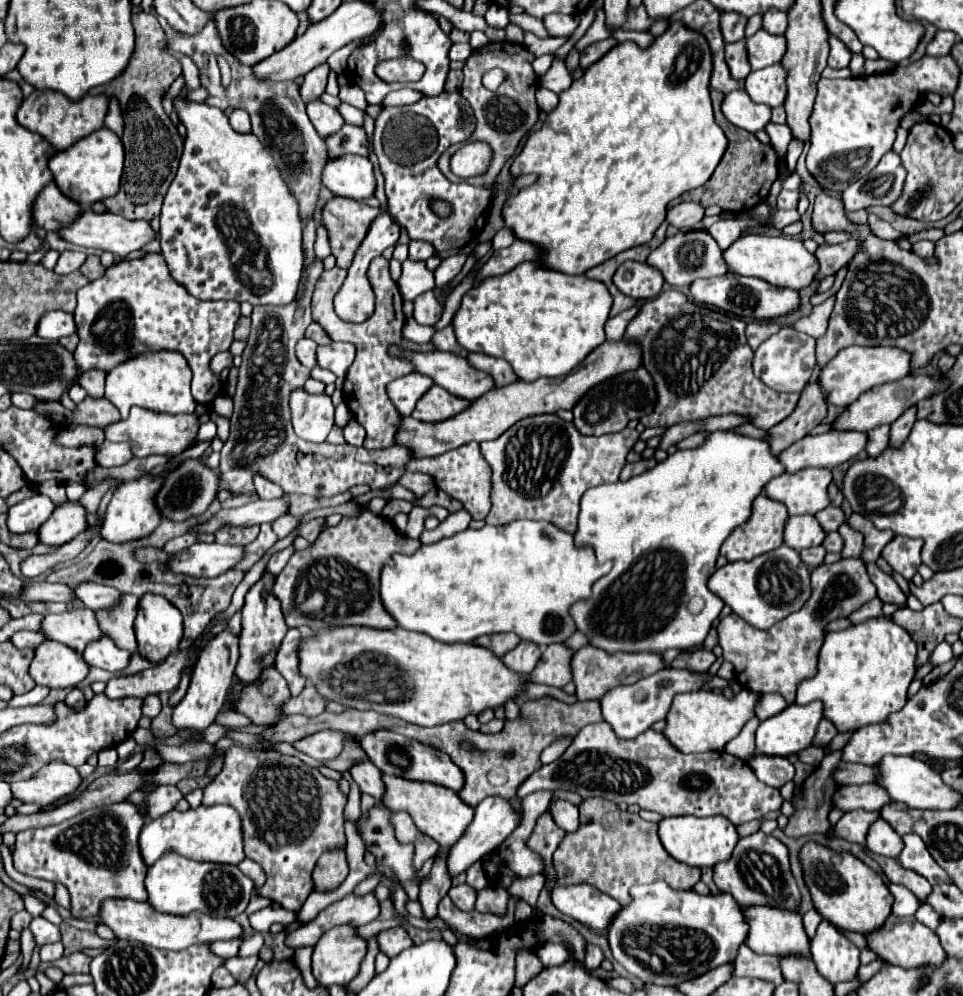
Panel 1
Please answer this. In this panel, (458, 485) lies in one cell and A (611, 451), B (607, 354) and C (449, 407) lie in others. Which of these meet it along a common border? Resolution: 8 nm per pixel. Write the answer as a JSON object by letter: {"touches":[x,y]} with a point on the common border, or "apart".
{"A":{"touches":[491,479]},"B":{"touches":[447,450]},"C":"apart"}

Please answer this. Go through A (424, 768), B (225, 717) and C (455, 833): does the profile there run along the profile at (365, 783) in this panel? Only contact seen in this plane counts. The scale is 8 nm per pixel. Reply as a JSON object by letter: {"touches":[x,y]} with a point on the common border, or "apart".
{"A":{"touches":[375,765]},"B":"apart","C":{"touches":[385,787]}}

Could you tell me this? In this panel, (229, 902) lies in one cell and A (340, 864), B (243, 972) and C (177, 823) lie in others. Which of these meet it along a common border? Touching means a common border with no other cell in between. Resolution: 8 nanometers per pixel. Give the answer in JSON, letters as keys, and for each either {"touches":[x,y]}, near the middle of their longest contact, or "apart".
{"A":"apart","B":"apart","C":{"touches":[193,860]}}

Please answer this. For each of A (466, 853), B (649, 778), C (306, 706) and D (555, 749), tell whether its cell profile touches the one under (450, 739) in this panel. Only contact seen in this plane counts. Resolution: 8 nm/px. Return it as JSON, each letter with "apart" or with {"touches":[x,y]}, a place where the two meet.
{"A":{"touches":[492,795]},"B":{"touches":[585,726]},"C":{"touches":[303,715]},"D":{"touches":[550,744]}}

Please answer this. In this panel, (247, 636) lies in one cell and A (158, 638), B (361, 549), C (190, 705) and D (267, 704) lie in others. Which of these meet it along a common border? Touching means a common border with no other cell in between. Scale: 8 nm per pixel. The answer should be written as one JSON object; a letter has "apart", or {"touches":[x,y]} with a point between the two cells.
{"A":"apart","B":{"touches":[280,603]},"C":{"touches":[238,657]},"D":{"touches":[252,681]}}

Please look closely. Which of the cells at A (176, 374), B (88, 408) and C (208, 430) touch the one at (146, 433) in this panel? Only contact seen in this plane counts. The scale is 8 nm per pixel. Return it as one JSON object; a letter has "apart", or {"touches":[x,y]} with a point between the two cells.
{"A":{"touches":[155,411]},"B":{"touches":[111,422]},"C":{"touches":[196,434]}}

